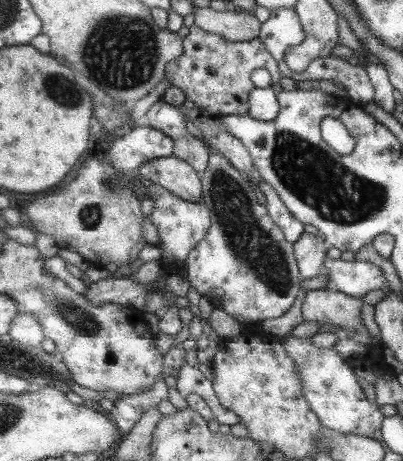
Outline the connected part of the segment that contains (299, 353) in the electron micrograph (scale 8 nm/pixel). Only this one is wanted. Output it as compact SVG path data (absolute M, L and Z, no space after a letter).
M285 336L283 344L288 355L296 364L296 373L302 380L302 393L312 411L318 416L323 429L344 435L354 434L372 438L372 432L380 428L383 416L378 405L365 400L355 375L347 368L345 357L334 348L315 348L308 338Z

